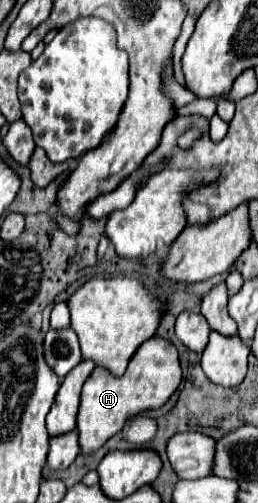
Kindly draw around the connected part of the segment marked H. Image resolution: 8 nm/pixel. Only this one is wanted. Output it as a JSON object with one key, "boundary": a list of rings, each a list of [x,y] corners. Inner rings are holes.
{"boundary":[[[152,337],[144,341],[132,355],[128,369],[122,377],[116,377],[96,367],[82,387],[82,399],[76,417],[76,431],[80,437],[82,453],[98,451],[112,435],[122,431],[124,423],[130,417],[146,409],[158,409],[160,405],[164,405],[168,397],[176,391],[180,381],[182,381],[182,369],[178,361],[178,351],[172,343],[168,343],[162,337]]]}

